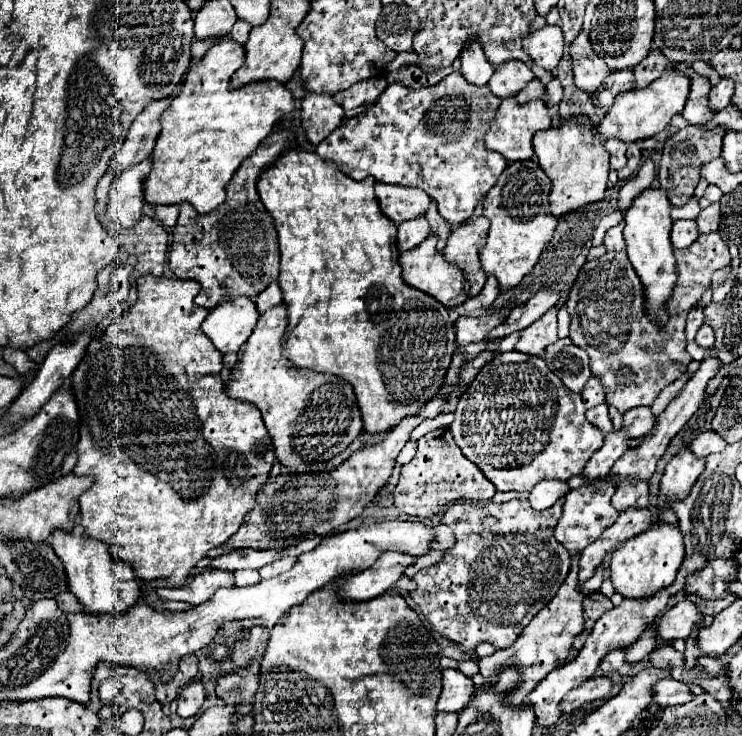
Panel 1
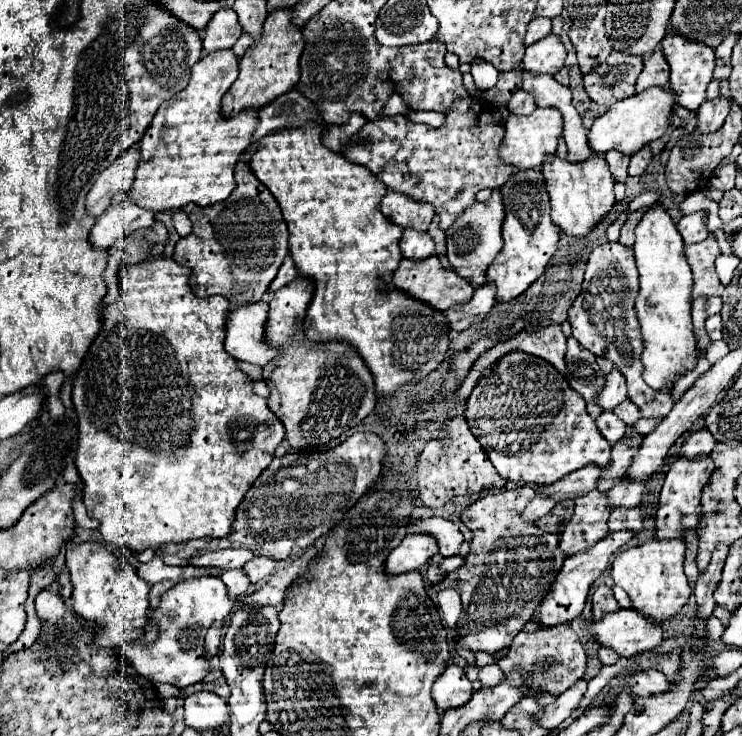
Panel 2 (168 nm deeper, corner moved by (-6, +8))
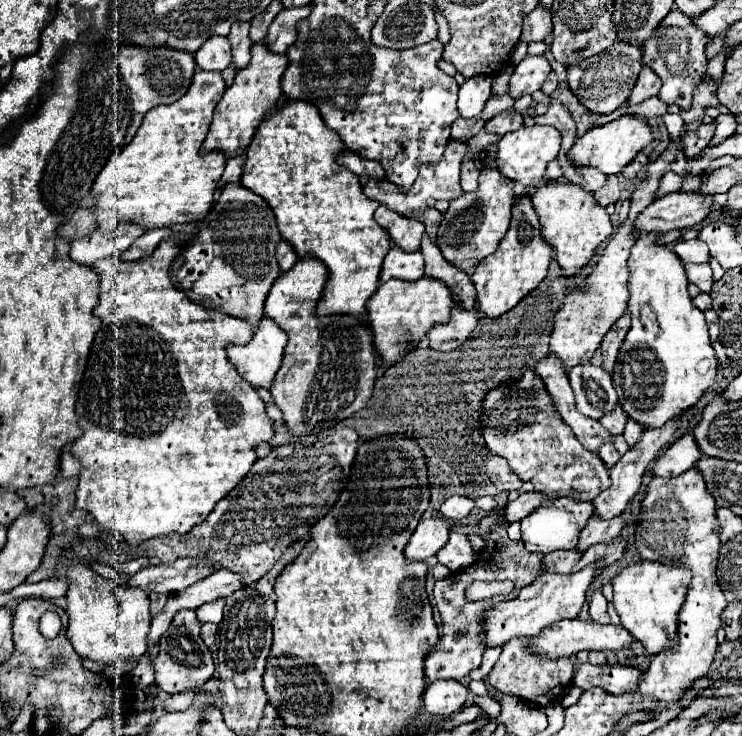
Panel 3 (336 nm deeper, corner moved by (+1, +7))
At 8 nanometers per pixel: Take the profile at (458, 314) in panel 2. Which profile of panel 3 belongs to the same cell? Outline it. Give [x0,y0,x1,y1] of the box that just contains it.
[428,307,478,351]

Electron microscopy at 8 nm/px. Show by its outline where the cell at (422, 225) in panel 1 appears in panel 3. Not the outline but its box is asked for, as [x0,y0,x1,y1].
[380,245,424,283]

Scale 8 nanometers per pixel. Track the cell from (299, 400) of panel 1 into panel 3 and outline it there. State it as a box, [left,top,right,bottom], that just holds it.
[264,257,376,437]

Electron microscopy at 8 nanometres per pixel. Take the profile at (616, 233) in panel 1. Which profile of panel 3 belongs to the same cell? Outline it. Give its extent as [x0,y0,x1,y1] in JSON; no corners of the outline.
[634,193,714,235]

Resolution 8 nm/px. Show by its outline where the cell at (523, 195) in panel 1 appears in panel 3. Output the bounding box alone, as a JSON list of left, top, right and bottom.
[472,195,552,317]

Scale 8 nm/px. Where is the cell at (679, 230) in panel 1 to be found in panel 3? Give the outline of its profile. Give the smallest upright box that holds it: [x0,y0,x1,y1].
[672,239,710,263]

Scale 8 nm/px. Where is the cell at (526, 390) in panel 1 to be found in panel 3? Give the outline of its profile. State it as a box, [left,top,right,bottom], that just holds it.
[480,369,610,501]

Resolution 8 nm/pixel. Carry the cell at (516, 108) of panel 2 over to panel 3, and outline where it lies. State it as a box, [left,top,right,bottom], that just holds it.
[486,109,524,135]

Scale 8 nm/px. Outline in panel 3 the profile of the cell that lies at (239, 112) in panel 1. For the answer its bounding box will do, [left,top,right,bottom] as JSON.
[92,69,226,231]

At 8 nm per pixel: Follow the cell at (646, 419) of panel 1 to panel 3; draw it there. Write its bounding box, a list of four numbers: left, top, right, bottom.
[600,403,626,433]

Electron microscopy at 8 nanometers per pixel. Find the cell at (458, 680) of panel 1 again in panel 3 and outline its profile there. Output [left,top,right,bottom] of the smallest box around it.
[424,679,468,715]

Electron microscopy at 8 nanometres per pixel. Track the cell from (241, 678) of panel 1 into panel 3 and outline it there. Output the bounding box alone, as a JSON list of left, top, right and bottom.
[164,691,198,711]

